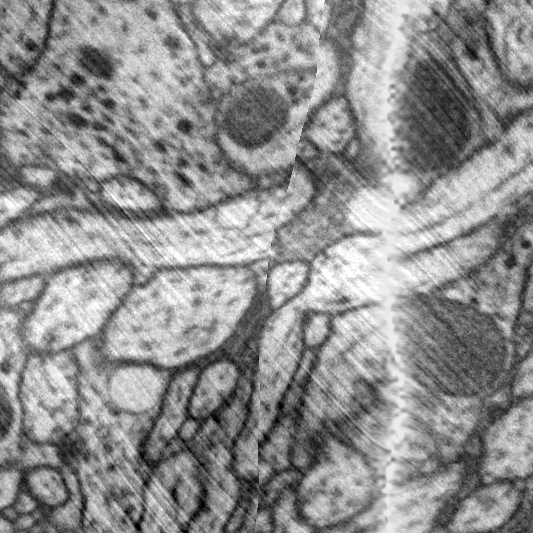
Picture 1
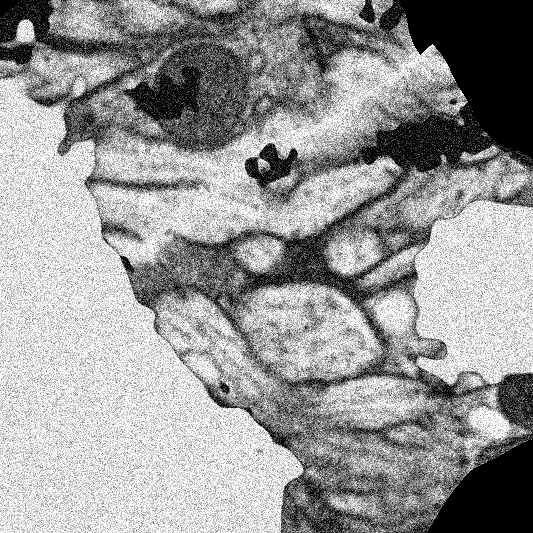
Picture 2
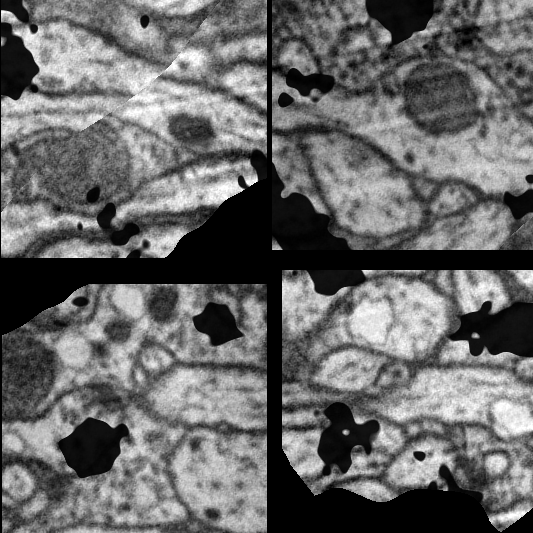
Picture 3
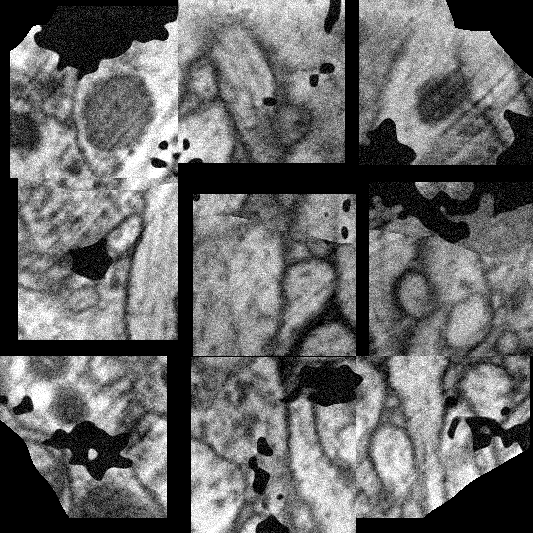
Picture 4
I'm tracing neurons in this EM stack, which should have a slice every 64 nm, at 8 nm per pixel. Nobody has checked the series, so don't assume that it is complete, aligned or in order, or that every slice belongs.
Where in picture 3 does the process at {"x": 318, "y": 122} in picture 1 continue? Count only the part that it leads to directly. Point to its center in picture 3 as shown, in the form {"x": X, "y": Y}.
{"x": 447, "y": 200}

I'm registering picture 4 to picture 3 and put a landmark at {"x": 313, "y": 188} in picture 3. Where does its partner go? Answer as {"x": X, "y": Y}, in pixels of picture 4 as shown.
{"x": 234, "y": 243}

